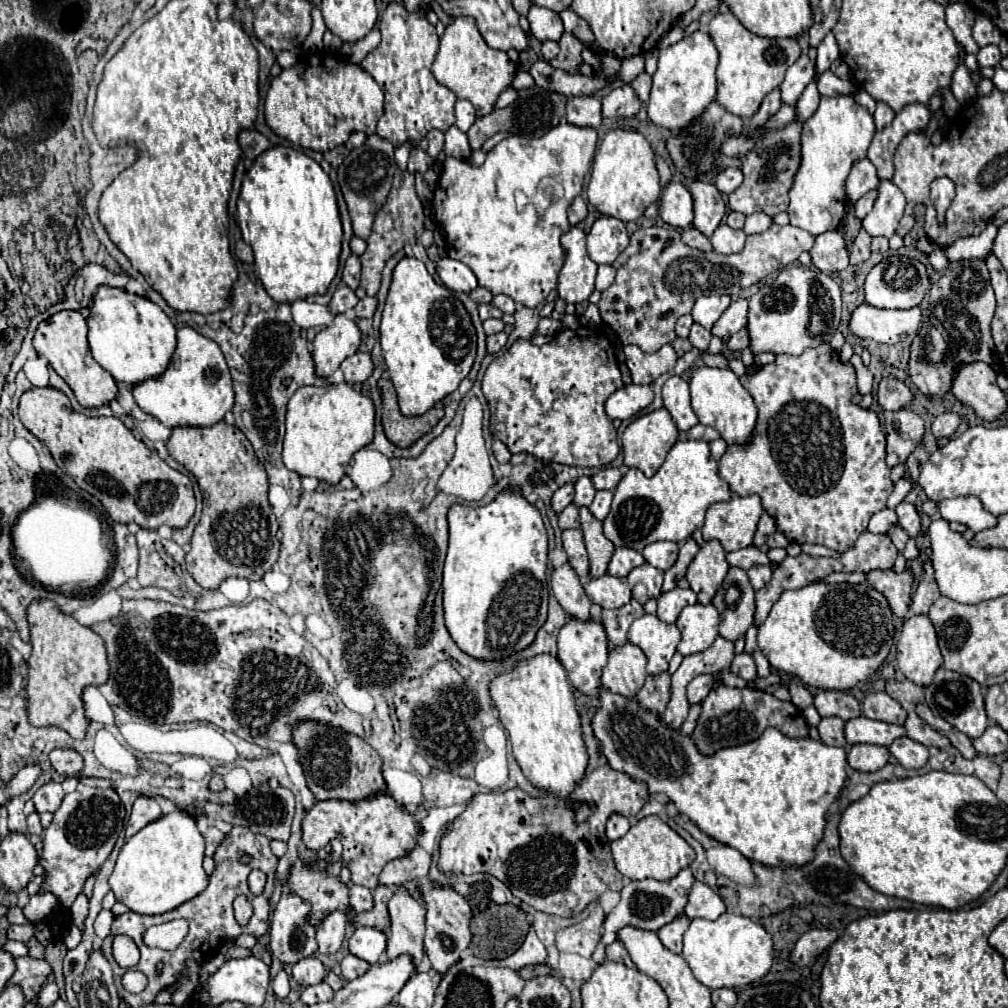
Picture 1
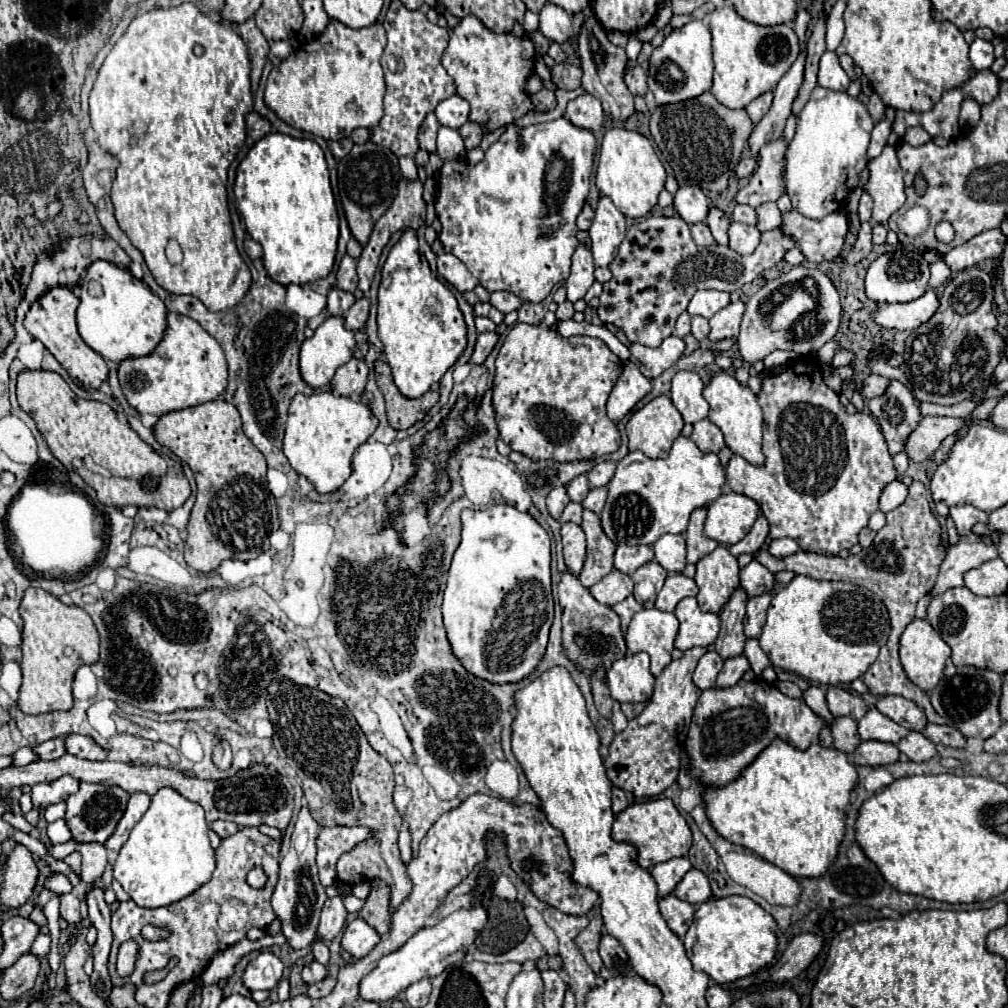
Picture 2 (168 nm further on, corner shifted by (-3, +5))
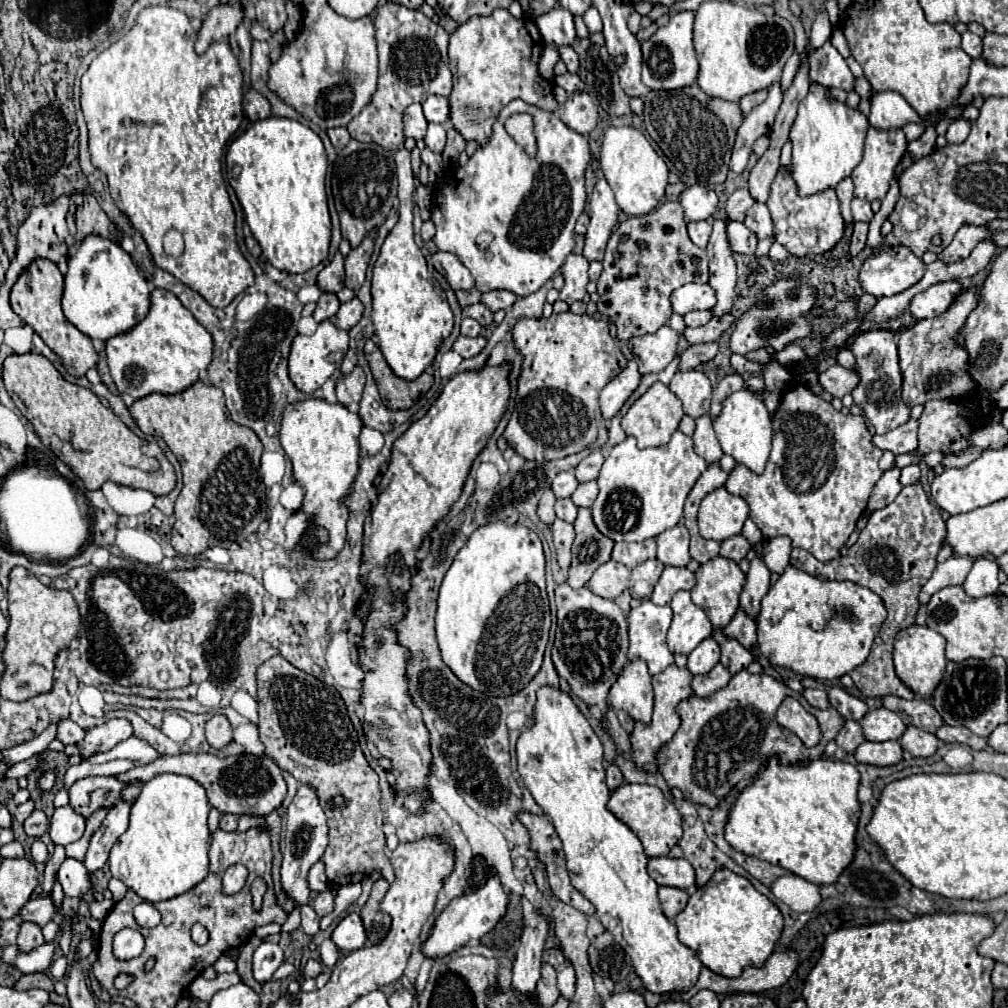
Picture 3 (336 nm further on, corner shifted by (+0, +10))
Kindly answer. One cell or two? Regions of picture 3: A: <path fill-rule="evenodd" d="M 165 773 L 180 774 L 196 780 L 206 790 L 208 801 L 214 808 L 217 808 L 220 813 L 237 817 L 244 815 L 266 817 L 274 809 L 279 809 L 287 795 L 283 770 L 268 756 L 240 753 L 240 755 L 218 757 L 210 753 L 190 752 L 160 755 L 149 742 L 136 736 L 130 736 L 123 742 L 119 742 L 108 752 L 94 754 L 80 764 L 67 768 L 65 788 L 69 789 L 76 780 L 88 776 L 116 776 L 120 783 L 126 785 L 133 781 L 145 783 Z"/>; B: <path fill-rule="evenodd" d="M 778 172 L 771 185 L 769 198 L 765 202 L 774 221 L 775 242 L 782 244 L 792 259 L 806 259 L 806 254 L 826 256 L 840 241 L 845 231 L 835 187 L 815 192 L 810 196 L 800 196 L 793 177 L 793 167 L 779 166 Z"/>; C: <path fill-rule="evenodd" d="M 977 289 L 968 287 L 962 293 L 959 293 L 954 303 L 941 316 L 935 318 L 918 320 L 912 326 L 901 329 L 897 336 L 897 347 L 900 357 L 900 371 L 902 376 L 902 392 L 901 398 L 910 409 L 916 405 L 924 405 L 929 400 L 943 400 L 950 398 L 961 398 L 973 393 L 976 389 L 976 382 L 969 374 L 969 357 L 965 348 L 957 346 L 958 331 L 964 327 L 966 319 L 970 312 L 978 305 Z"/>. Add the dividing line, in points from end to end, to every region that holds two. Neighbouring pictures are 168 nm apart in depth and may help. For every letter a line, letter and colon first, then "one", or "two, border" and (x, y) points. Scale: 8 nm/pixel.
A: two, border (161, 755), (148, 763), (136, 765), (116, 776)
B: one
C: one

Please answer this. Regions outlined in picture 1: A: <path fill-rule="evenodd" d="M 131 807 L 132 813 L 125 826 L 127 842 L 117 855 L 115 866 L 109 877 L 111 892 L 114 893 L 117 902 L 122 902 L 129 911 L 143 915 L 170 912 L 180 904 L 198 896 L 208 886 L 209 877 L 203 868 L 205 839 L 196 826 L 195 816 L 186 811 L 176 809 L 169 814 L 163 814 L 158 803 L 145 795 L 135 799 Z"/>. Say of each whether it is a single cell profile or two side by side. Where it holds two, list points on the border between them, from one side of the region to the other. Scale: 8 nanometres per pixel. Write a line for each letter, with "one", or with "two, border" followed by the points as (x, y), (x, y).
A: two, border (163, 815), (149, 821), (127, 839)

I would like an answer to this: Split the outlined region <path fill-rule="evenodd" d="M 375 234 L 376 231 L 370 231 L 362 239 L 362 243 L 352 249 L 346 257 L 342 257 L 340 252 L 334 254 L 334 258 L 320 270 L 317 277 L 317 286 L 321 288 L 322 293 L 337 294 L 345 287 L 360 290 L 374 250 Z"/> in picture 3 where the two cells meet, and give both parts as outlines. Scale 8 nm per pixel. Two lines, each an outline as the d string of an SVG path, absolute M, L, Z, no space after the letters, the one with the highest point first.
M370 231L369 234L362 239L362 243L357 248L344 257L346 288L358 291L364 284L366 278L366 269L369 267L370 257L374 250L374 237L376 231Z
M336 252L334 258L320 270L317 277L317 286L321 288L322 293L337 294L342 288L345 288L344 280L344 257L340 252Z

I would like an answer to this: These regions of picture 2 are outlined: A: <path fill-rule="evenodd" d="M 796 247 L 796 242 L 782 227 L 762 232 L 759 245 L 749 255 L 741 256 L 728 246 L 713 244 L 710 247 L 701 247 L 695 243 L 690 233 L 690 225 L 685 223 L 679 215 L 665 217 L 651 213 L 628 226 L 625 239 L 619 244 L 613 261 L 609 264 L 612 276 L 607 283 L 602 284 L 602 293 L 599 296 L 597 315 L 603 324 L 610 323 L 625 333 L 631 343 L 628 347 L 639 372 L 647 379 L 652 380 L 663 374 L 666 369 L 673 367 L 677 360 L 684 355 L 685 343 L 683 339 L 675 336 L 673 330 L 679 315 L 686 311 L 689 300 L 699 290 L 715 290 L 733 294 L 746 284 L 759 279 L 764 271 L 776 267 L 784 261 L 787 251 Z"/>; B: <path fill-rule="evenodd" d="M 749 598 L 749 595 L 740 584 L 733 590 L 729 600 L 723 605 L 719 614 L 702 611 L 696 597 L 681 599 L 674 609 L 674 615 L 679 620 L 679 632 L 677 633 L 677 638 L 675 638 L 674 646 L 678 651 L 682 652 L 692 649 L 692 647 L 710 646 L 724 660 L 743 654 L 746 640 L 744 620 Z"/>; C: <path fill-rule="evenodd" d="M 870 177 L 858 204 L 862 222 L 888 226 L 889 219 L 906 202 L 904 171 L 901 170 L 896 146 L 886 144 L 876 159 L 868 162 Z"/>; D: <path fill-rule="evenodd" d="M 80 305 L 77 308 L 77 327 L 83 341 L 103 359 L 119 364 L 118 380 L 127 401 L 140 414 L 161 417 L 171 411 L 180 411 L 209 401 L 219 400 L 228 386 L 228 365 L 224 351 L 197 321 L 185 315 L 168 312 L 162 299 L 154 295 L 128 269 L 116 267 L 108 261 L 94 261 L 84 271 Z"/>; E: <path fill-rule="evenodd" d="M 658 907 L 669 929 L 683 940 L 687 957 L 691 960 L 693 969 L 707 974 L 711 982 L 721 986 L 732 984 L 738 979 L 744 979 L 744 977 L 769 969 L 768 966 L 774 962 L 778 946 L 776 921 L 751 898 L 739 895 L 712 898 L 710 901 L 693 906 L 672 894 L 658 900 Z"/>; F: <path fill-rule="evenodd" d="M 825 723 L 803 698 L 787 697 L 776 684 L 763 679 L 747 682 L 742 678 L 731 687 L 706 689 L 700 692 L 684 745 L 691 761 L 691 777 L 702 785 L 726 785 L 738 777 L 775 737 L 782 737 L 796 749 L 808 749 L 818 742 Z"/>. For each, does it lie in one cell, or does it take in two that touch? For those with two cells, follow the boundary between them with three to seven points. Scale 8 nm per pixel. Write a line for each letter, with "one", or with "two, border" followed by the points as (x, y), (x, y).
A: two, border (672, 334), (667, 336), (656, 347), (646, 346), (639, 342), (631, 344)
B: two, border (719, 614), (719, 630), (711, 646)
C: two, border (864, 192), (873, 201), (870, 221)
D: two, border (168, 312), (165, 317), (164, 335), (156, 347), (145, 356), (126, 357), (119, 364)
E: two, border (696, 906), (692, 921), (683, 939)
F: one

